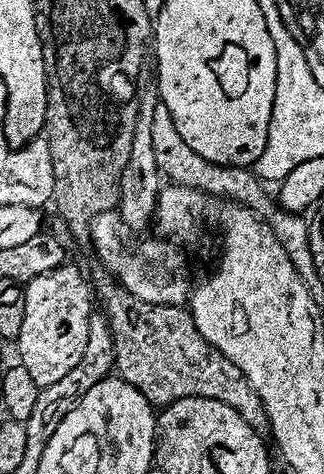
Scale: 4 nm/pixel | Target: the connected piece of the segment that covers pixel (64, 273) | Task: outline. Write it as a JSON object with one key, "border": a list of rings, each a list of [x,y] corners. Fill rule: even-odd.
{"border":[[[67,262],[61,268],[53,268],[24,284],[24,326],[20,326],[17,344],[24,370],[32,374],[39,389],[64,378],[64,374],[68,374],[68,370],[80,362],[80,354],[84,354],[84,345],[88,342],[92,284],[72,264]]]}

